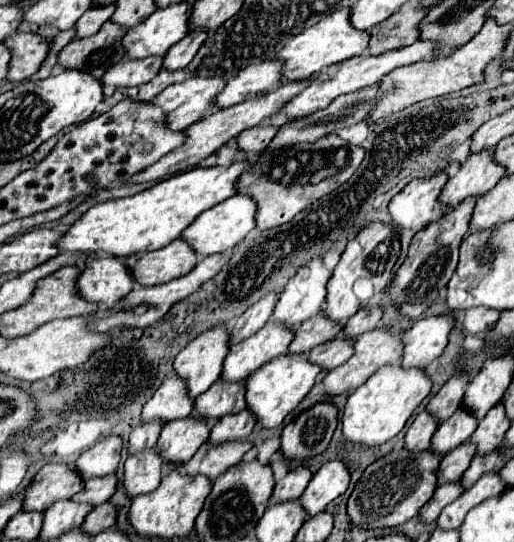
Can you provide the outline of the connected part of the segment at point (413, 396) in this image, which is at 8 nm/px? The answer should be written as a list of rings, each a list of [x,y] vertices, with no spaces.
[[[399,364],[383,366],[383,370],[375,372],[371,380],[359,386],[353,394],[349,394],[345,410],[343,410],[343,436],[347,442],[355,446],[381,446],[393,436],[397,436],[415,408],[423,402],[423,398],[431,392],[431,380],[421,370],[403,370]]]

